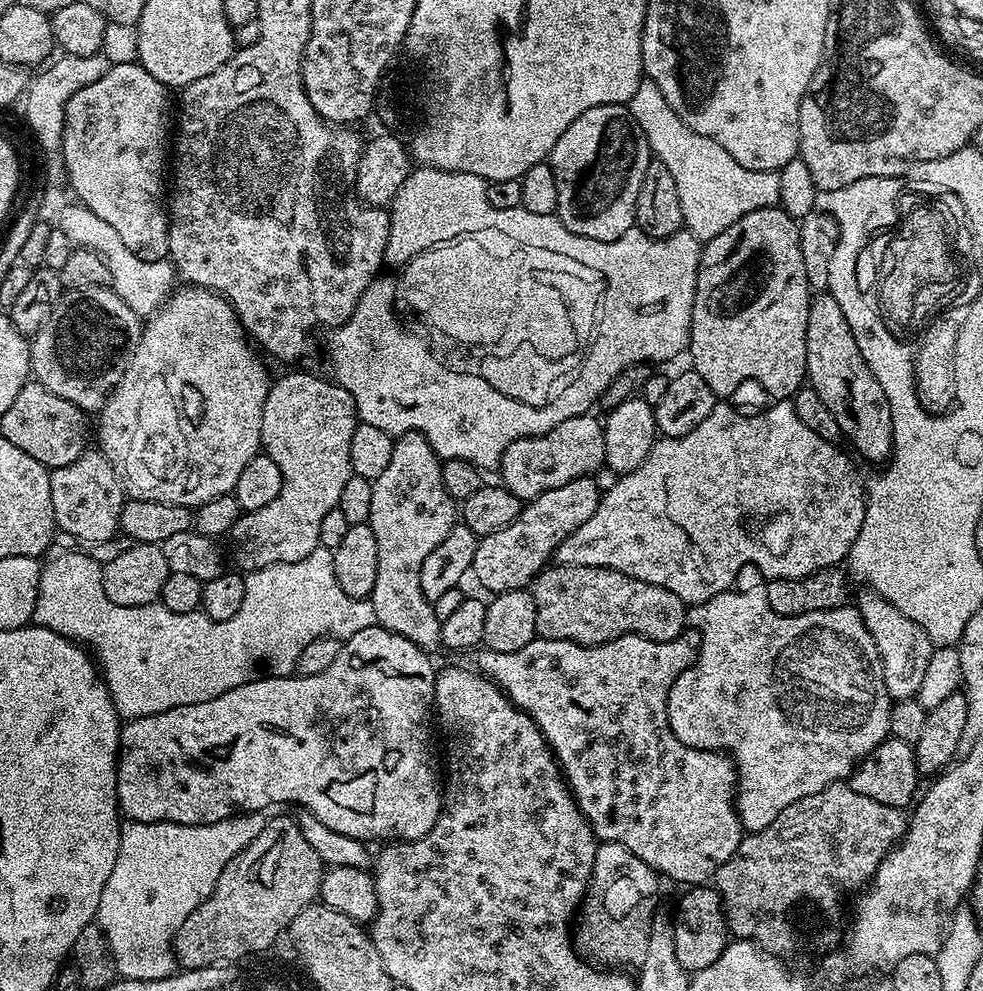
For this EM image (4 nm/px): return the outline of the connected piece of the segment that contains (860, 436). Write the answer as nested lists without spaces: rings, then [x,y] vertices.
[[[830,294],[813,295],[808,306],[808,329],[806,330],[806,377],[807,383],[818,394],[818,398],[834,414],[838,426],[842,430],[844,440],[856,447],[856,452],[864,460],[887,461],[892,454],[892,419],[890,418],[890,402],[878,386],[878,378],[866,366],[866,358],[862,358],[862,350],[858,350],[858,342],[854,342],[854,334],[846,322],[846,314],[842,314],[842,306]]]

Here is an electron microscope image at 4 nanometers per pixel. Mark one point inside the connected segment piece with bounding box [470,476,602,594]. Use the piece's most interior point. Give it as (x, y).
(511, 558)

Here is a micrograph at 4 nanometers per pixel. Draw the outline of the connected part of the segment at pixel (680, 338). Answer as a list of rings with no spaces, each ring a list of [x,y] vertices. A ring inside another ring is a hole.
[[[423,166],[413,167],[412,173],[406,178],[406,182],[402,182],[402,190],[398,190],[398,194],[392,200],[390,205],[390,215],[388,221],[390,222],[390,234],[388,235],[388,241],[386,242],[386,254],[384,255],[384,267],[382,271],[377,275],[375,280],[370,281],[367,290],[362,294],[362,298],[356,304],[356,309],[350,314],[350,318],[341,324],[340,327],[331,329],[330,335],[332,336],[328,340],[328,364],[332,367],[331,379],[335,383],[341,384],[349,394],[354,398],[356,403],[356,414],[357,417],[363,423],[369,424],[370,426],[378,426],[378,430],[386,430],[393,438],[402,436],[406,432],[420,432],[426,438],[426,442],[430,442],[430,446],[436,451],[437,456],[440,457],[441,461],[445,460],[465,460],[474,465],[475,468],[481,470],[487,470],[487,468],[495,469],[499,465],[502,454],[506,450],[506,446],[510,442],[514,442],[518,438],[526,438],[527,436],[541,436],[543,432],[548,432],[554,426],[558,426],[562,422],[566,422],[566,418],[574,418],[575,416],[583,416],[589,411],[588,408],[591,404],[595,405],[599,401],[600,395],[606,390],[606,386],[610,386],[610,382],[618,374],[622,374],[624,370],[630,367],[632,364],[646,364],[649,363],[653,366],[659,366],[663,360],[672,360],[675,358],[679,352],[683,353],[688,347],[688,335],[690,334],[690,322],[692,321],[692,307],[694,306],[694,294],[696,293],[696,279],[698,278],[698,266],[700,265],[700,249],[702,247],[701,241],[694,239],[692,233],[687,230],[681,230],[676,232],[672,236],[668,236],[665,240],[655,240],[653,236],[647,236],[645,232],[640,231],[639,228],[633,226],[626,234],[622,234],[622,238],[618,238],[614,242],[607,244],[606,242],[598,242],[594,238],[582,238],[578,234],[574,234],[570,230],[566,230],[564,223],[560,221],[560,217],[553,214],[547,216],[546,214],[530,214],[530,210],[525,208],[515,208],[514,210],[494,210],[494,206],[490,206],[490,202],[486,202],[486,190],[488,189],[487,183],[478,174],[466,174],[465,172],[451,172],[450,170],[442,170],[441,168],[426,168]],[[564,304],[568,304],[568,318],[574,318],[578,324],[586,324],[588,332],[592,334],[592,338],[596,340],[596,346],[588,358],[588,364],[582,364],[580,370],[574,370],[568,378],[570,386],[568,386],[568,392],[566,392],[566,398],[560,398],[558,400],[558,406],[556,408],[542,408],[542,414],[536,414],[536,410],[532,408],[532,412],[528,412],[526,408],[526,402],[522,402],[520,398],[514,398],[510,394],[506,394],[504,390],[500,390],[498,386],[494,386],[496,380],[510,380],[510,364],[518,368],[518,376],[528,376],[522,374],[522,370],[534,370],[544,366],[544,360],[540,362],[538,354],[540,352],[534,352],[536,348],[542,350],[544,356],[550,356],[550,354],[560,354],[558,352],[558,346],[560,350],[564,350],[564,324],[560,324],[560,316],[550,316],[550,314],[556,314],[556,312],[564,312]]]

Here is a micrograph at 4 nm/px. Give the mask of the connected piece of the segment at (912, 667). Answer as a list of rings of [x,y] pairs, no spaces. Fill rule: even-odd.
[[[864,590],[860,601],[855,601],[854,607],[860,611],[862,622],[866,622],[866,630],[870,630],[870,638],[874,638],[874,646],[878,646],[878,654],[882,658],[882,670],[886,690],[893,701],[910,700],[920,695],[922,677],[926,675],[926,665],[930,662],[930,654],[933,644],[918,626],[918,622],[910,622],[902,610],[890,606],[886,598],[882,598],[877,592]]]

